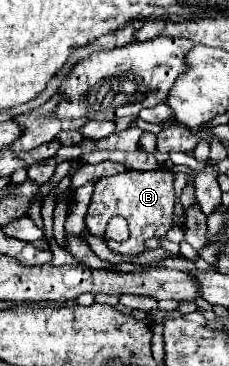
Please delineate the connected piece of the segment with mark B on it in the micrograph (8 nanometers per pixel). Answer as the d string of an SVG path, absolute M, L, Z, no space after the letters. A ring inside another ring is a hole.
M126 170L116 176L100 178L94 186L94 194L86 214L86 228L90 234L104 238L108 218L124 216L130 226L130 238L124 242L106 240L106 244L124 256L140 256L146 252L146 240L160 238L172 228L172 214L174 214L174 174L168 170L154 170L154 172L140 172L140 170Z

